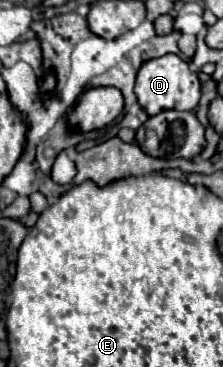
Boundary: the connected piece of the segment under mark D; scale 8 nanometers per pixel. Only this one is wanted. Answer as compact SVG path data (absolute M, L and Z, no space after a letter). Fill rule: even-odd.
M165 54L161 58L143 62L141 70L137 72L135 94L141 108L149 116L159 114L161 110L195 110L201 98L201 84L197 72L191 72L185 60L181 60L177 54Z

